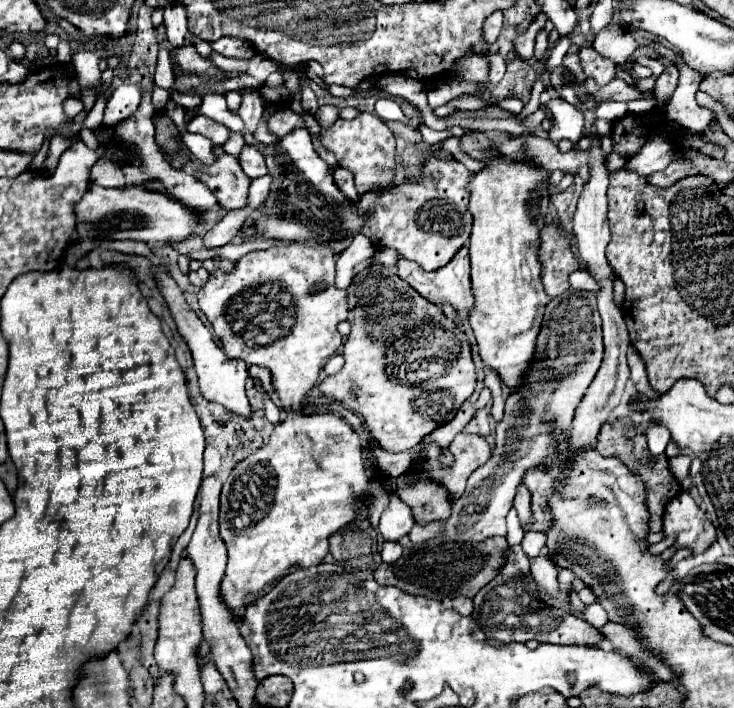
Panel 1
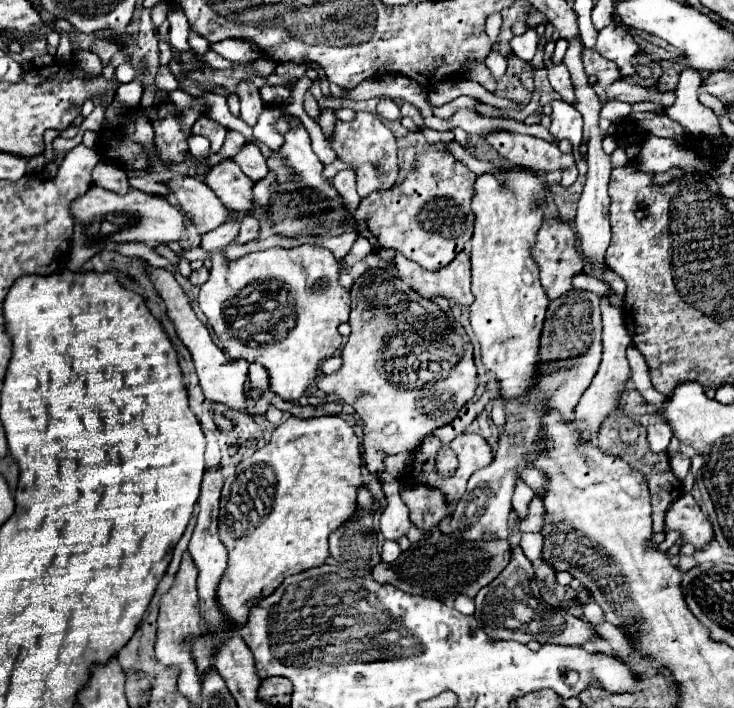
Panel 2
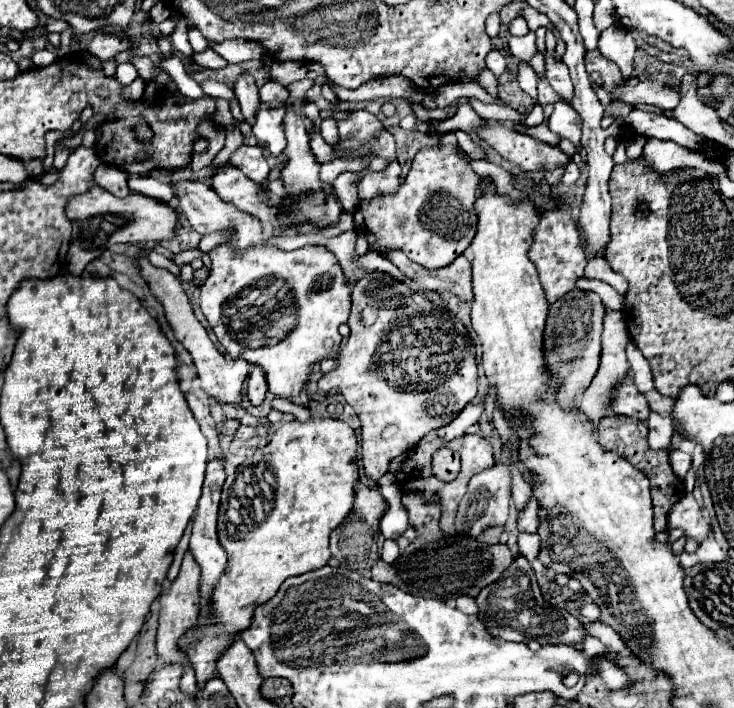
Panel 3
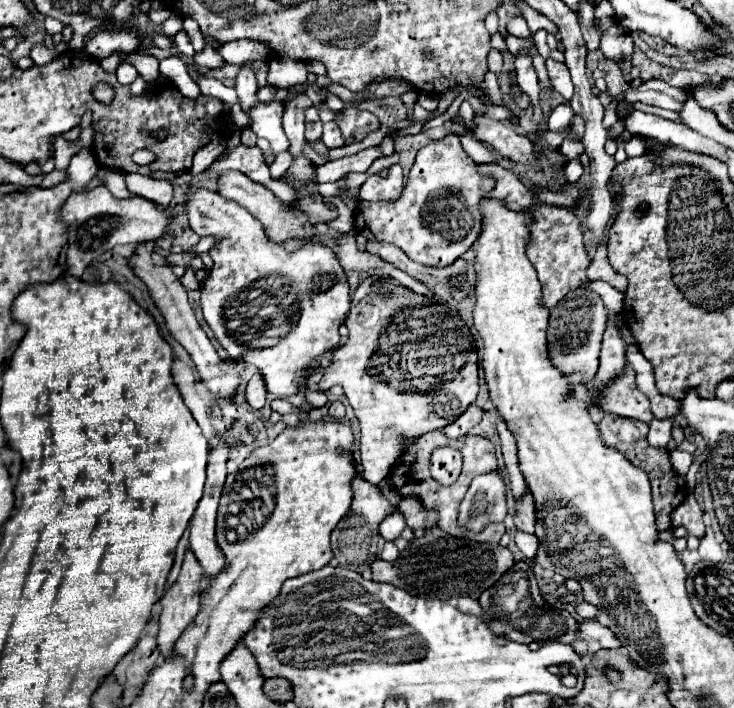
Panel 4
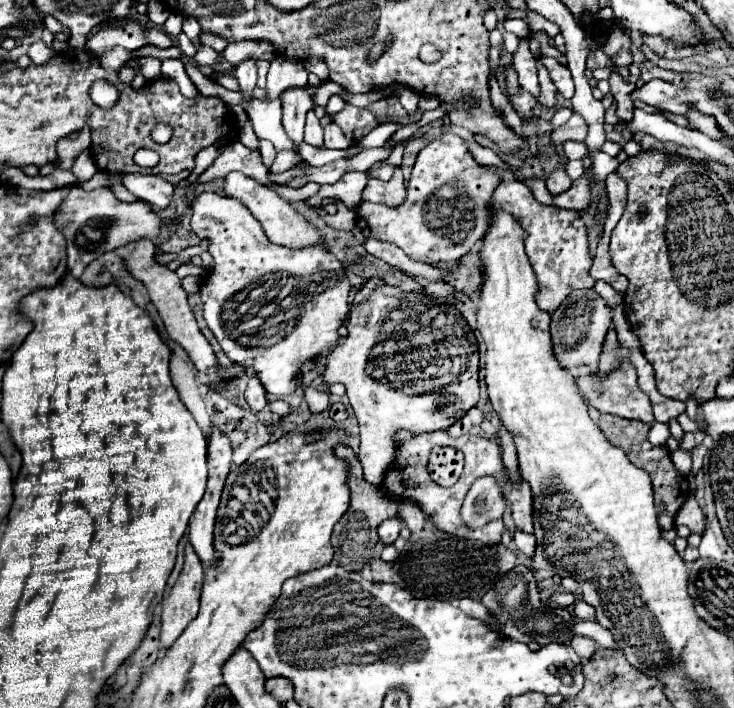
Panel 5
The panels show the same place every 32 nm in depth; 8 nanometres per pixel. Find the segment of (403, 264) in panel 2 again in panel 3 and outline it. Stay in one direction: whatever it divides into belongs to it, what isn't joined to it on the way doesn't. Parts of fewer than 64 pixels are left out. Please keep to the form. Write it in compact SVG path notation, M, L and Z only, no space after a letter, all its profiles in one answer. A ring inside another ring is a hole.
M378 248L380 254L386 254L388 260L392 260L398 270L418 284L422 288L420 294L428 292L450 292L458 296L462 302L472 302L472 288L470 288L470 262L464 254L460 254L452 264L438 268L438 270L426 270L420 264L408 260L400 250L392 248Z

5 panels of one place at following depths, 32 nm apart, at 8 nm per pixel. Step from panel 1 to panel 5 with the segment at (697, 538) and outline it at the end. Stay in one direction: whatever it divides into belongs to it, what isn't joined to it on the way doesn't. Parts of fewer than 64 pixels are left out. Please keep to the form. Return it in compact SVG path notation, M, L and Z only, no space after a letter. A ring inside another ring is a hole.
M692 494L684 502L684 506L676 512L674 524L686 524L692 534L704 534L704 514Z

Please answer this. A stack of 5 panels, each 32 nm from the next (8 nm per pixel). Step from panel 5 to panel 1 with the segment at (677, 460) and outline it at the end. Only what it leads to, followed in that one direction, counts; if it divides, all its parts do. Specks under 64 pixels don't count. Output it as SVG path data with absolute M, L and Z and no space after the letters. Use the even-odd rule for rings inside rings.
M680 454L680 456L676 456L676 458L670 460L670 470L672 470L672 474L674 474L674 478L678 482L682 482L684 478L688 478L690 462L692 462L692 458L686 456L686 454Z

